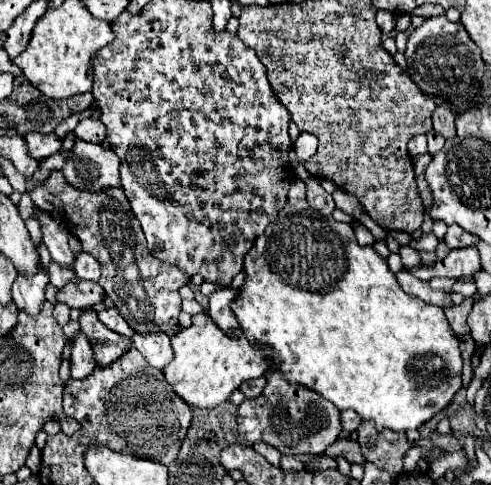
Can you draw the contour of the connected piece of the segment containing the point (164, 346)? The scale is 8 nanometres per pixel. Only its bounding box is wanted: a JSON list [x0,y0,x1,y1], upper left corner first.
[132,331,174,369]

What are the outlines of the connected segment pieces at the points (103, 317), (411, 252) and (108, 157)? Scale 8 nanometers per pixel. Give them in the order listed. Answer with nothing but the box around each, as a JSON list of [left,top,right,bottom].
[[98,307,134,337],[400,245,420,267],[62,139,120,191]]

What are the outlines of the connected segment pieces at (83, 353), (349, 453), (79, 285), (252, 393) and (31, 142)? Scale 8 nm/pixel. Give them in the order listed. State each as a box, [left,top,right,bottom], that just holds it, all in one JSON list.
[[70,333,96,379],[326,439,364,463],[58,279,104,309],[240,377,264,397],[26,133,62,159]]

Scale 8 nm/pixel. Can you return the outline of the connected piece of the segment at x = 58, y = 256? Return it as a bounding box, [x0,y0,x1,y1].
[40,213,76,267]

